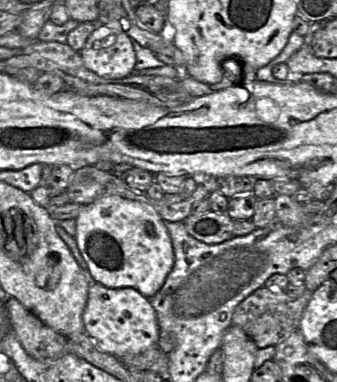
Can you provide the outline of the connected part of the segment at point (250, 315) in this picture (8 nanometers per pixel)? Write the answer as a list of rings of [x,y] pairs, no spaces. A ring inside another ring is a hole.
[[[261,287],[237,305],[232,316],[232,325],[241,327],[255,342],[257,347],[276,346],[287,339],[294,331],[300,330],[300,323],[313,292],[306,290],[298,298],[286,293],[275,293]]]

